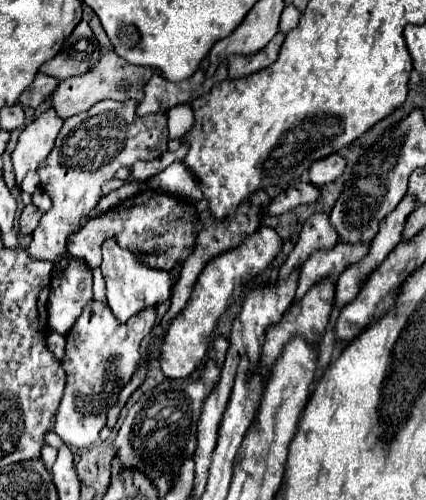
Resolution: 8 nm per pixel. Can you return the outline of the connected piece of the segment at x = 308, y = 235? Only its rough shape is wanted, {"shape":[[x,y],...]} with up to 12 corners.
{"shape":[[311,215],[295,249],[281,265],[287,279],[315,251],[337,243],[329,215]]}

